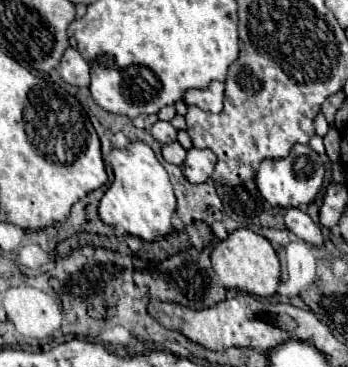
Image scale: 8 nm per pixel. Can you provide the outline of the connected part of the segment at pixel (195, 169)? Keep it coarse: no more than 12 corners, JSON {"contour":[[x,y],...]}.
{"contour":[[191,148],[181,170],[189,182],[211,178],[217,156]]}

